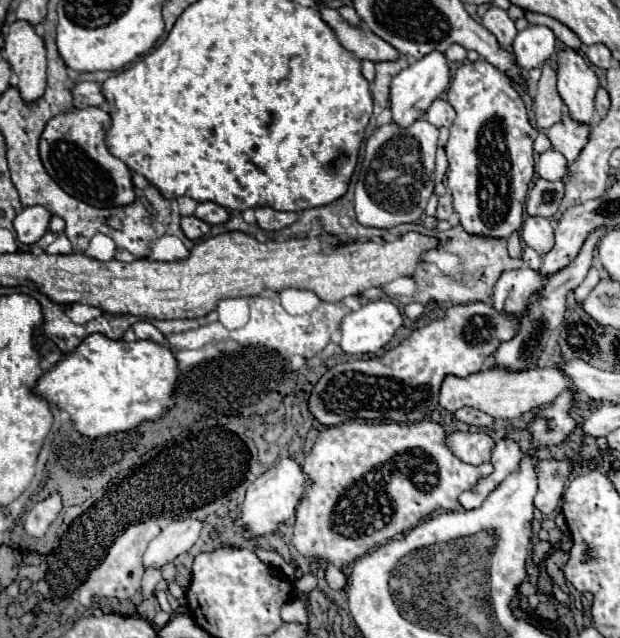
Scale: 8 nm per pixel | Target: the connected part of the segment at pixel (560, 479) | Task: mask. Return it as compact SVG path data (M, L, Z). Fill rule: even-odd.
M565 459L563 461L539 461L537 463L537 473L539 473L539 491L535 497L535 507L551 515L557 509L557 503L563 493L563 485L571 475L573 465L569 465Z

